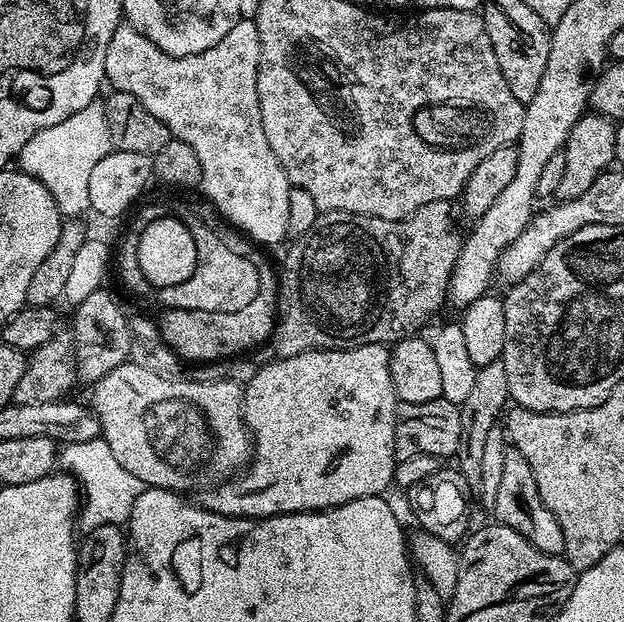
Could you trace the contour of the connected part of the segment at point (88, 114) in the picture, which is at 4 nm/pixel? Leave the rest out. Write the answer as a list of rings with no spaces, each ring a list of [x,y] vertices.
[[[96,98],[89,102],[89,106],[85,106],[85,110],[69,114],[65,122],[37,130],[37,134],[33,134],[33,138],[29,138],[29,142],[25,142],[19,151],[17,164],[22,171],[47,187],[64,217],[79,218],[83,211],[92,207],[89,202],[89,177],[96,169],[97,162],[112,155],[112,152],[109,122],[105,122],[105,106],[102,99]]]

